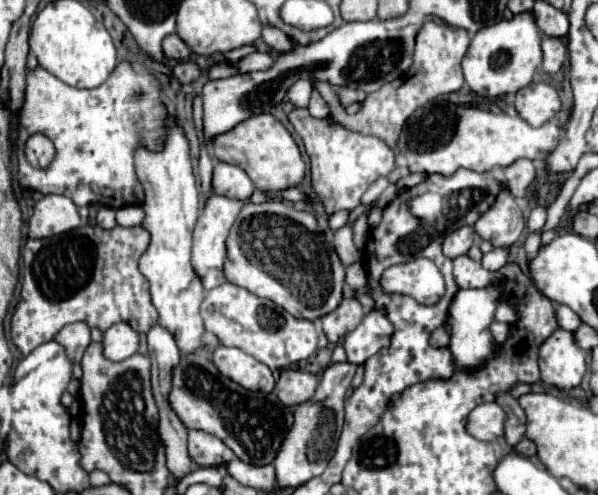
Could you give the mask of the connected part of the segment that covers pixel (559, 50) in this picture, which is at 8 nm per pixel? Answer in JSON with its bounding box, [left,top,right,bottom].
[541,37,567,75]

